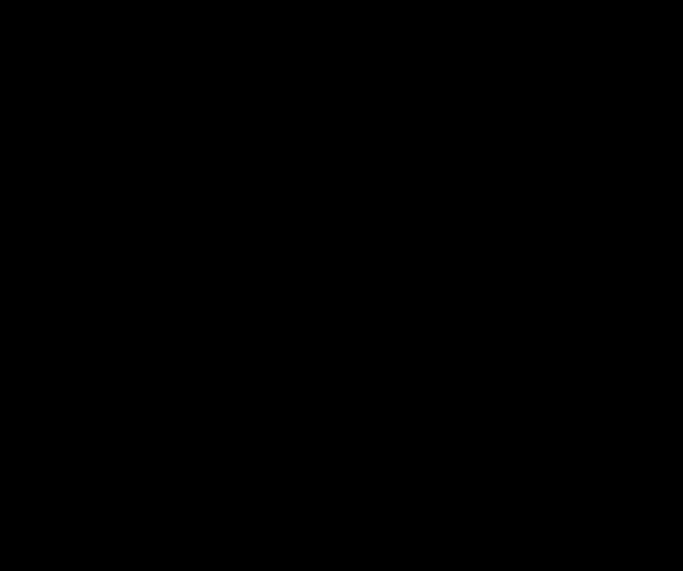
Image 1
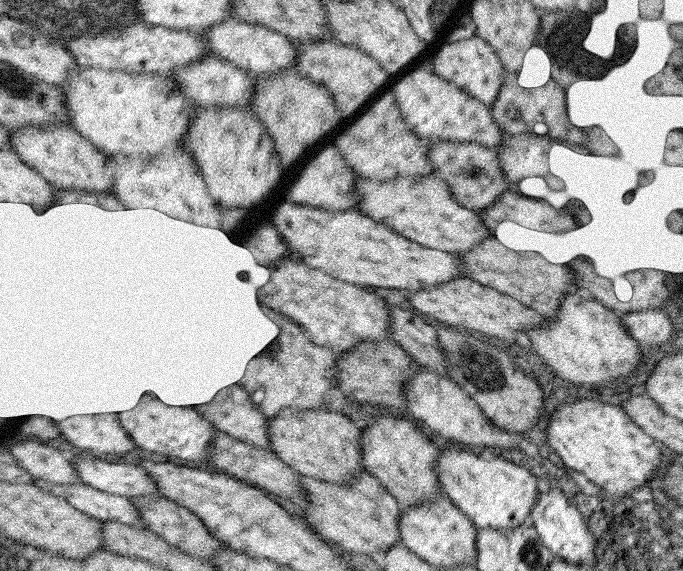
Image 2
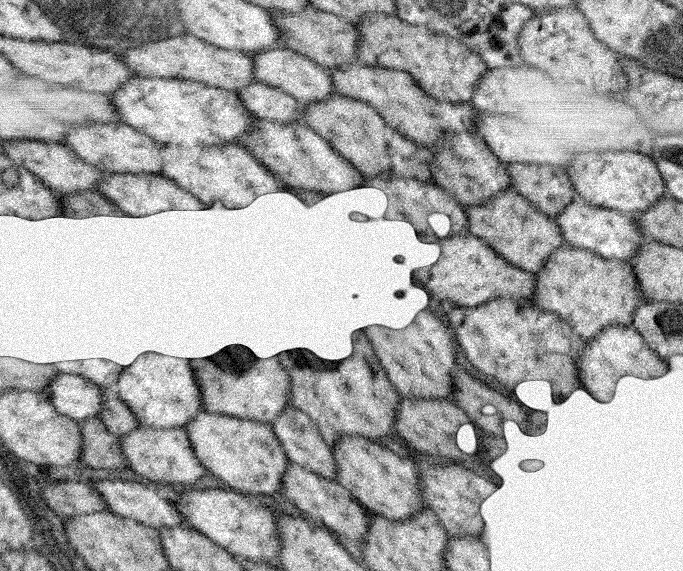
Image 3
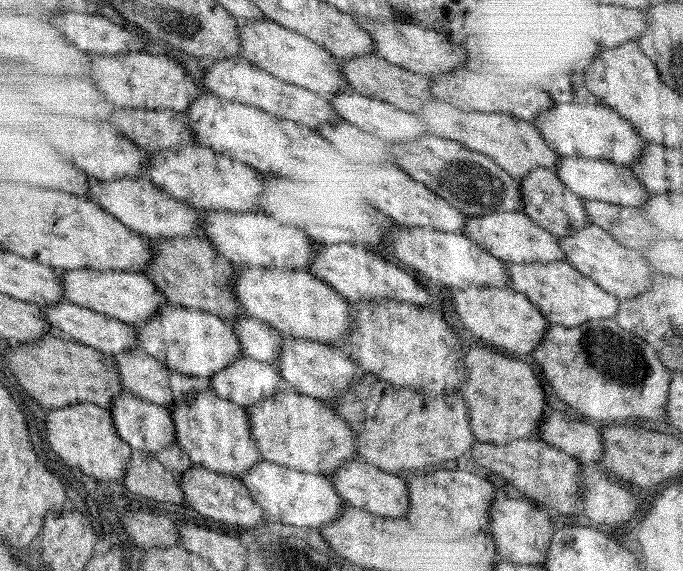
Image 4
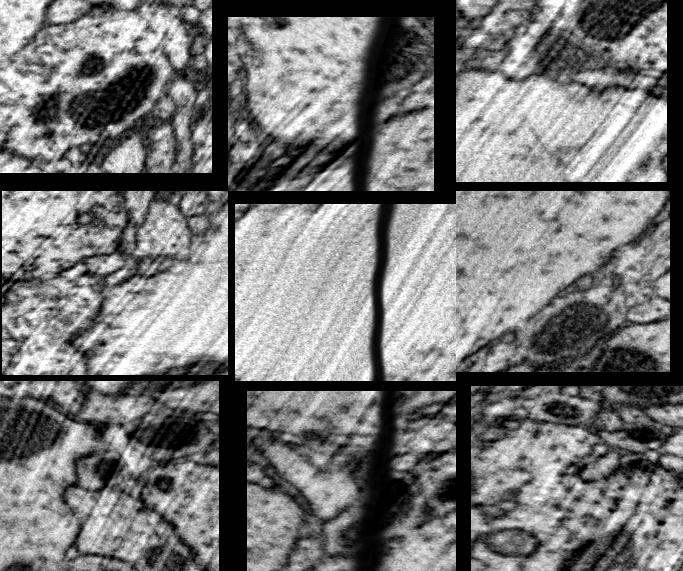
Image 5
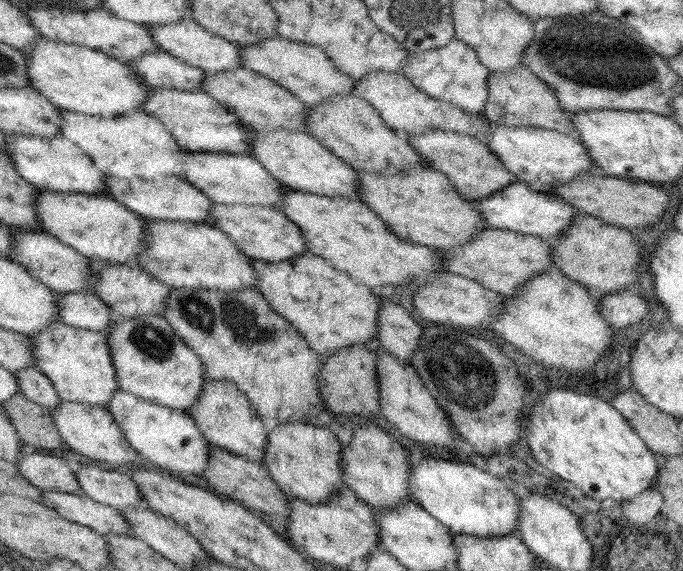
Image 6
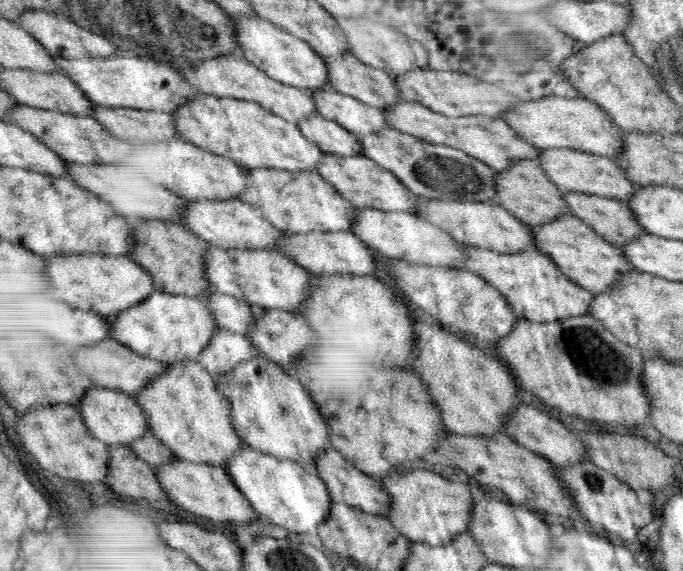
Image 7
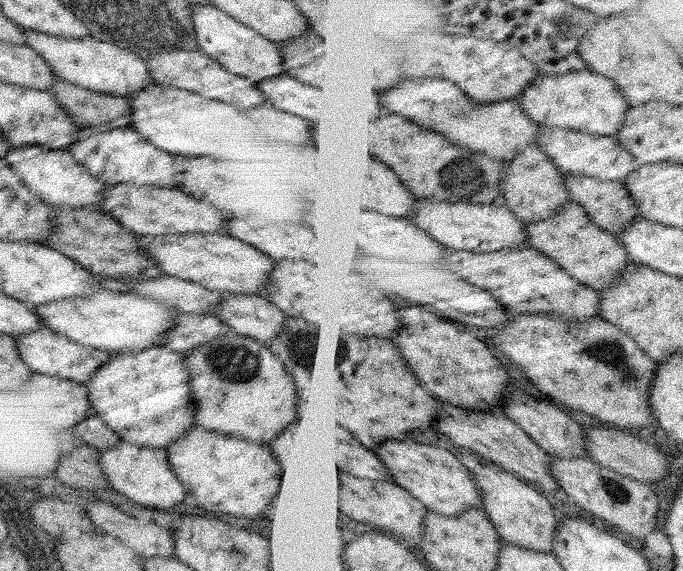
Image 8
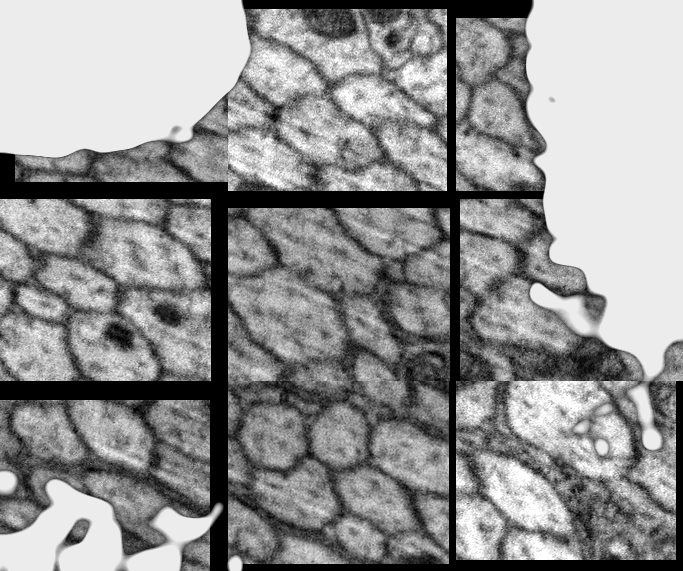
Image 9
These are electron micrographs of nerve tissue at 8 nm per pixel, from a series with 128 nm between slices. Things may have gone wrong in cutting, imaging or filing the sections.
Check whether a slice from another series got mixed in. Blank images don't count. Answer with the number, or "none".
5

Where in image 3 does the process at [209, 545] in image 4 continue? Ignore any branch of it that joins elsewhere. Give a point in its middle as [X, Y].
[128, 499]

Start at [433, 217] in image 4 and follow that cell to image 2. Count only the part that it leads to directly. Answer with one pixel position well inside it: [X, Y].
[237, 164]

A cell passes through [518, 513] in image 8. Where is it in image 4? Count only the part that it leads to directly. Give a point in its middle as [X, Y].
[520, 532]

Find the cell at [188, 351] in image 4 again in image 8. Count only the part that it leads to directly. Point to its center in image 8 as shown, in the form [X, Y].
[116, 322]

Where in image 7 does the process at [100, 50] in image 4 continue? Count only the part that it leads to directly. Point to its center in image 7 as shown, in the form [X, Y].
[63, 39]

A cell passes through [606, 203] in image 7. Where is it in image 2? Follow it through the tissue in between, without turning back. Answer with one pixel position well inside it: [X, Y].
[474, 174]

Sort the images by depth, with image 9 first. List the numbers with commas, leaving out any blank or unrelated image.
9, 6, 2, 3, 8, 7, 4

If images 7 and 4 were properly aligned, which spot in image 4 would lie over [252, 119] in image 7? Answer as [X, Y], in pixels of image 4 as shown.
[234, 112]

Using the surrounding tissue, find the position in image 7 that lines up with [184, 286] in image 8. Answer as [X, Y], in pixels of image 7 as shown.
[202, 291]

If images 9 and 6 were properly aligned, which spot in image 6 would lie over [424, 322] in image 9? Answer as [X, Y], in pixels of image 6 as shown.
[428, 300]

